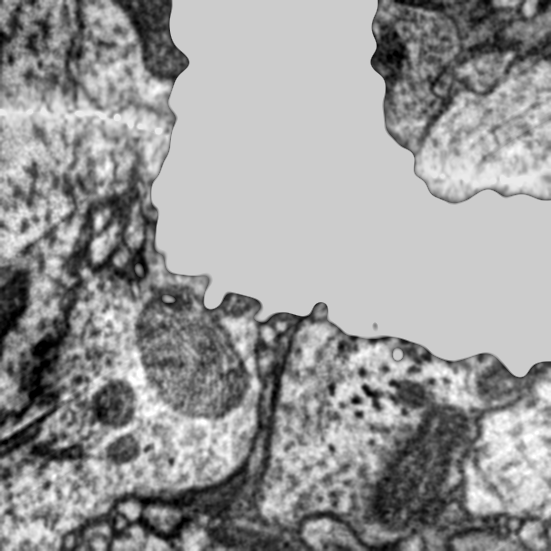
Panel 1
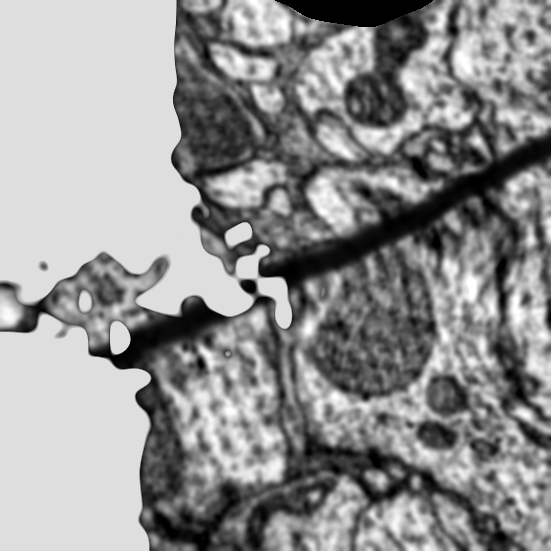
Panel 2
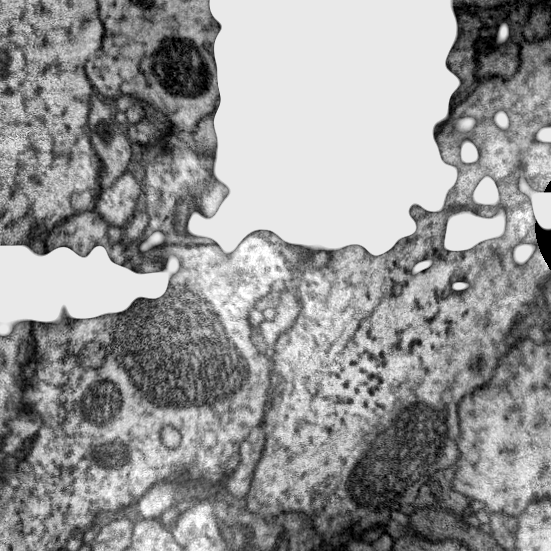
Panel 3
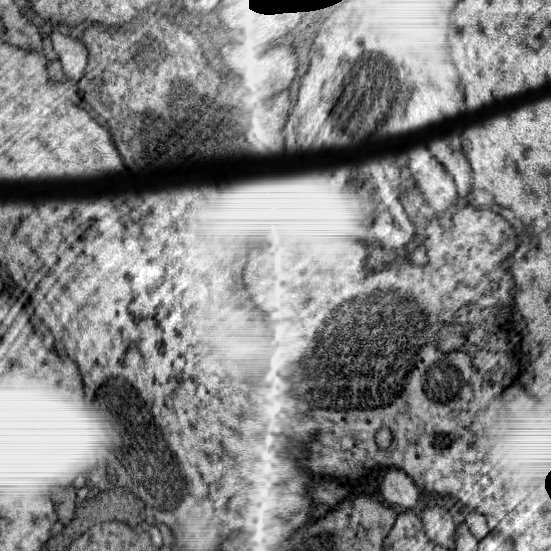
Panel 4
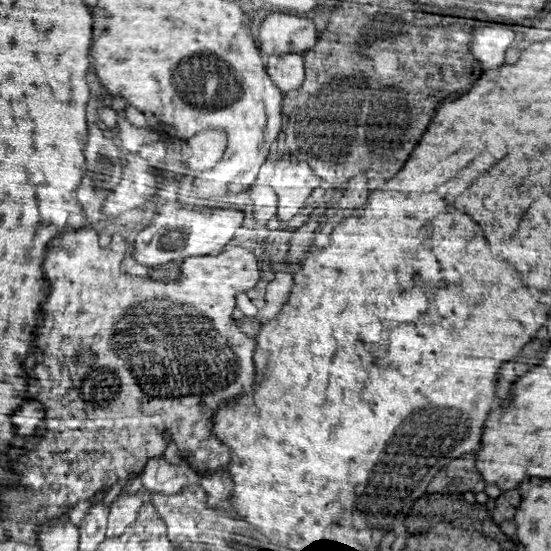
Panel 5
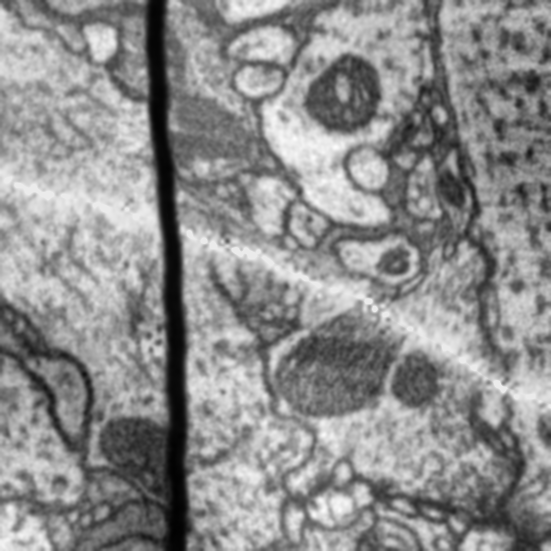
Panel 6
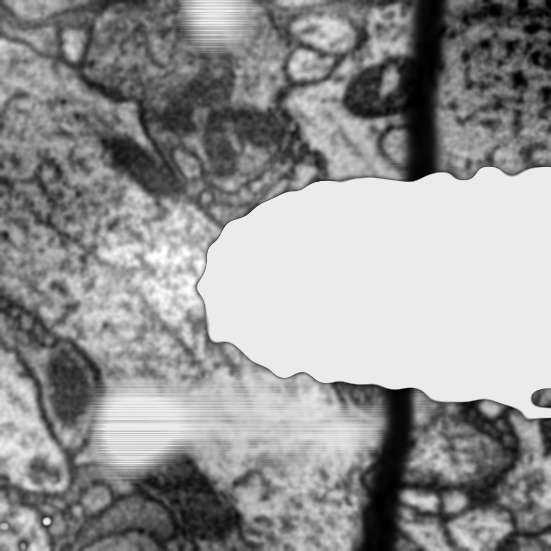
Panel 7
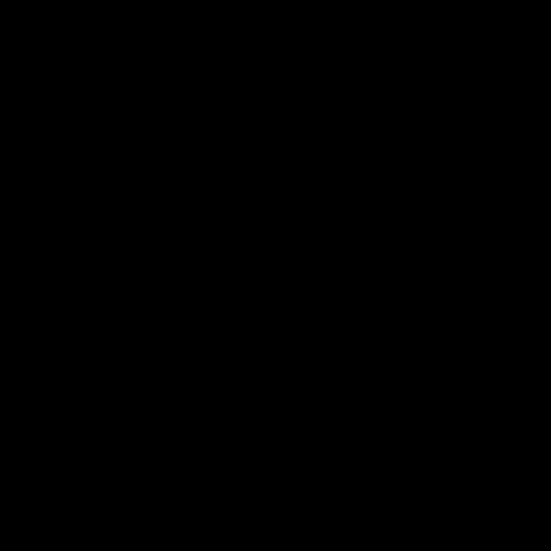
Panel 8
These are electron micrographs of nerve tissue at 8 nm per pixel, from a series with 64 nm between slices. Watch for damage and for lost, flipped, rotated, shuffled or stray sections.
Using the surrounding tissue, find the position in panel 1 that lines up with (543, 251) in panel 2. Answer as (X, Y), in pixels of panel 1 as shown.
(41, 269)

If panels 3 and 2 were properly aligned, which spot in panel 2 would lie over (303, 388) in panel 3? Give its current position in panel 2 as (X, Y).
(238, 330)

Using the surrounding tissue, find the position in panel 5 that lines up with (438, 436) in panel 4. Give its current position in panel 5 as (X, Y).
(110, 435)

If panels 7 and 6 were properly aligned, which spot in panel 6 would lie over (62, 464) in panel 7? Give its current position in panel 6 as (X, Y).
(69, 473)

